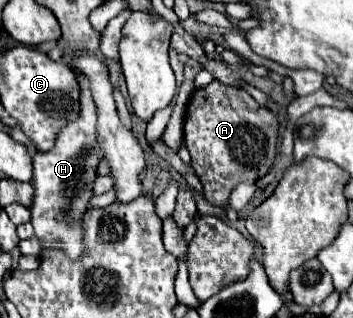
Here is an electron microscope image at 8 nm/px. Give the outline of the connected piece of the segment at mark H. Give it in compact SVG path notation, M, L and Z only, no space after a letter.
M77 75L81 87L81 115L77 121L69 123L57 137L57 143L51 151L35 153L33 163L33 187L35 197L31 205L31 223L35 235L43 241L43 249L59 247L71 259L77 259L83 253L83 227L81 217L87 211L87 203L93 197L91 185L95 181L95 169L101 161L101 151L97 145L97 113L91 99L89 81L83 75Z

